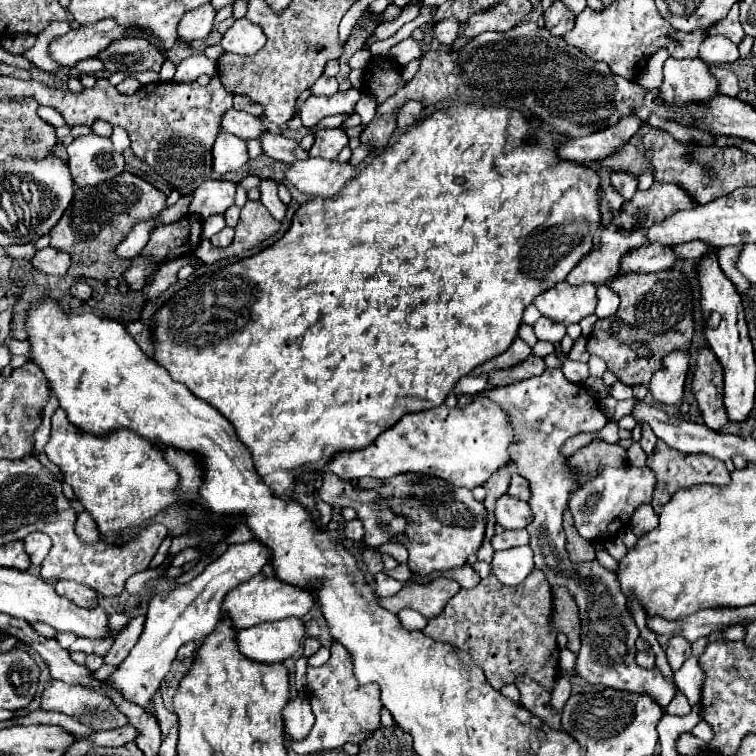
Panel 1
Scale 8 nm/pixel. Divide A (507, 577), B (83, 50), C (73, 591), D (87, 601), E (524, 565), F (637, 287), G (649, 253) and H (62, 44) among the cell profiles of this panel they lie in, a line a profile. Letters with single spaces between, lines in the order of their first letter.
A E
B H
C D
F
G

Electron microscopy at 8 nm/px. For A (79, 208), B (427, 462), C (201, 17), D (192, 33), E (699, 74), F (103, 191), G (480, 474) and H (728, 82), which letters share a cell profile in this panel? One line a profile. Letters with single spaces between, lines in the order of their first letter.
A F
B G
C D
E
H

